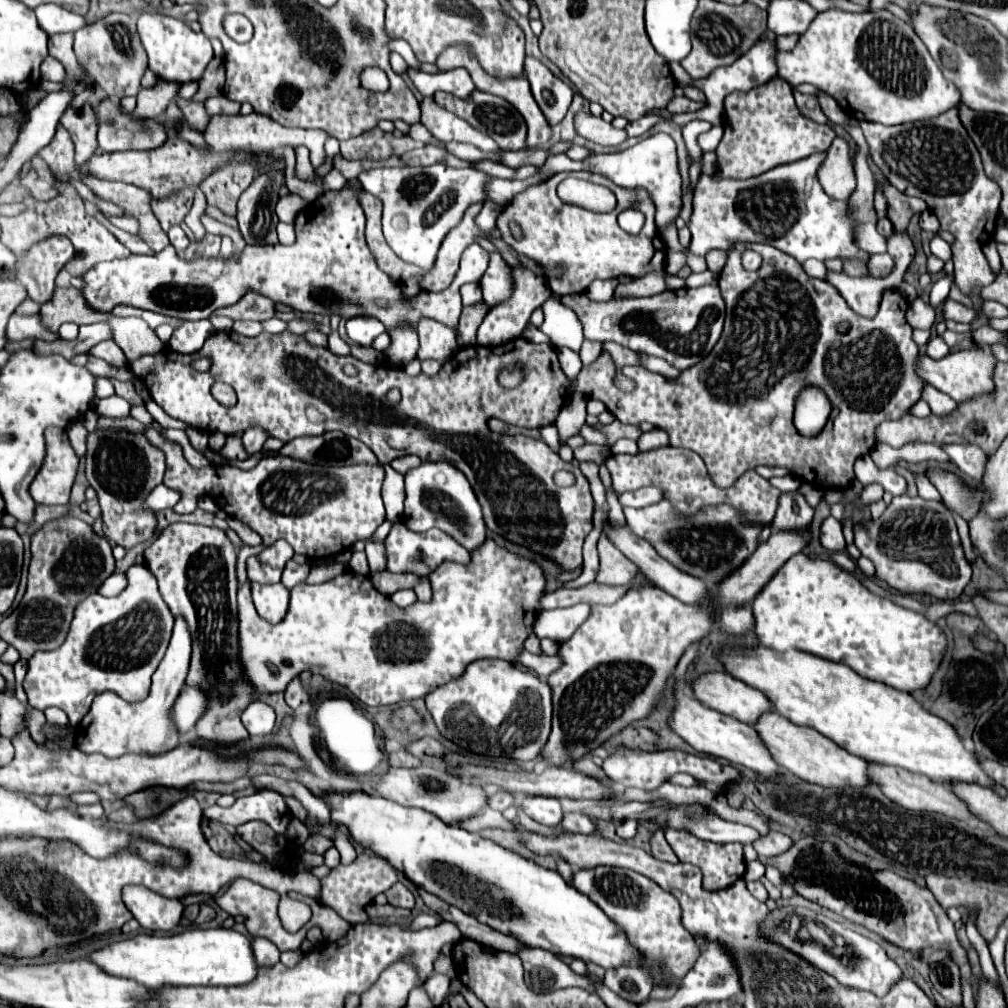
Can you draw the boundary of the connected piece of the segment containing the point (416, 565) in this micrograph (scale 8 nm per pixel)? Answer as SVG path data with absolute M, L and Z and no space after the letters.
M394 523L384 543L386 543L386 571L390 573L414 573L420 577L428 577L436 569L436 565L440 565L446 559L456 561L460 565L470 563L470 553L462 545L452 541L452 537L440 533L438 529L430 529L426 533L412 533L410 529L404 529L404 523Z

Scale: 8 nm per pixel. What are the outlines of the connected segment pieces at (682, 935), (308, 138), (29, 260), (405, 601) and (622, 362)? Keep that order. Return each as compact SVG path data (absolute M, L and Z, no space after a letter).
M600 865L600 867L594 867L594 869L578 869L574 871L572 875L572 887L576 887L580 893L586 893L608 917L612 917L612 921L620 923L624 927L624 931L628 933L628 939L638 947L642 949L650 959L654 959L656 963L660 963L664 967L664 975L672 975L680 979L677 983L681 982L681 979L692 969L692 965L696 963L698 955L700 955L700 949L694 941L694 937L682 929L680 925L680 905L678 901L664 889L660 889L660 885L656 885L654 881L650 881L648 877L632 871L632 869L620 869L620 867L606 867L606 865Z
M250 113L250 115L214 115L208 129L204 131L204 141L212 149L260 149L260 151L268 151L268 149L280 149L282 145L300 143L300 145L310 149L310 161L312 161L314 167L318 167L324 161L324 141L326 141L326 137L328 135L320 133L320 131L282 127L280 123L276 123L268 117L260 117L258 113Z
M50 237L32 247L22 261L16 263L14 275L26 287L28 297L44 303L54 293L54 279L58 271L76 255L68 237Z
M404 589L404 591L400 591L400 593L394 593L390 599L392 599L392 603L394 603L396 607L406 609L406 607L410 607L410 605L416 603L416 593Z
M604 343L602 349L610 353L610 357L612 357L614 363L616 363L616 369L622 369L622 367L626 367L626 365L642 367L640 355L634 353L634 351L630 351L630 349L624 349L622 345L616 345L616 343Z

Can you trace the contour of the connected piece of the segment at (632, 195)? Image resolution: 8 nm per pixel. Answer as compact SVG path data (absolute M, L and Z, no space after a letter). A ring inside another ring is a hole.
M558 173L554 177L548 177L546 181L540 181L520 193L516 193L512 197L512 201L508 201L504 205L504 209L500 211L496 225L502 233L502 239L516 249L520 255L526 255L530 259L534 259L540 267L544 267L544 273L552 273L552 271L562 271L560 275L548 275L548 283L550 289L554 293L558 293L560 297L564 295L572 295L572 293L584 293L588 289L588 285L596 279L610 279L616 275L634 275L634 277L644 277L648 273L660 273L666 281L666 289L682 289L686 287L686 281L680 279L678 275L670 275L664 271L664 243L658 237L658 229L656 229L656 221L654 221L654 205L648 197L648 193L644 189L620 189L618 185L612 185L612 181L608 181L606 177L596 177L592 173ZM566 177L582 177L594 183L602 183L604 187L608 187L616 199L618 205L610 211L610 213L594 213L588 209L582 209L578 205L570 205L560 201L560 197L556 195L556 187L562 179ZM630 205L640 205L642 213L646 215L646 223L640 235L630 235L624 229L620 229L620 225L616 223L616 217L622 209L628 209ZM516 219L524 231L524 239L516 241L510 231L508 231L508 221ZM654 253L658 253L658 265L650 265Z

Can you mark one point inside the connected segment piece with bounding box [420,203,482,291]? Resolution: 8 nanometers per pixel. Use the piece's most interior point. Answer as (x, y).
(464, 233)

